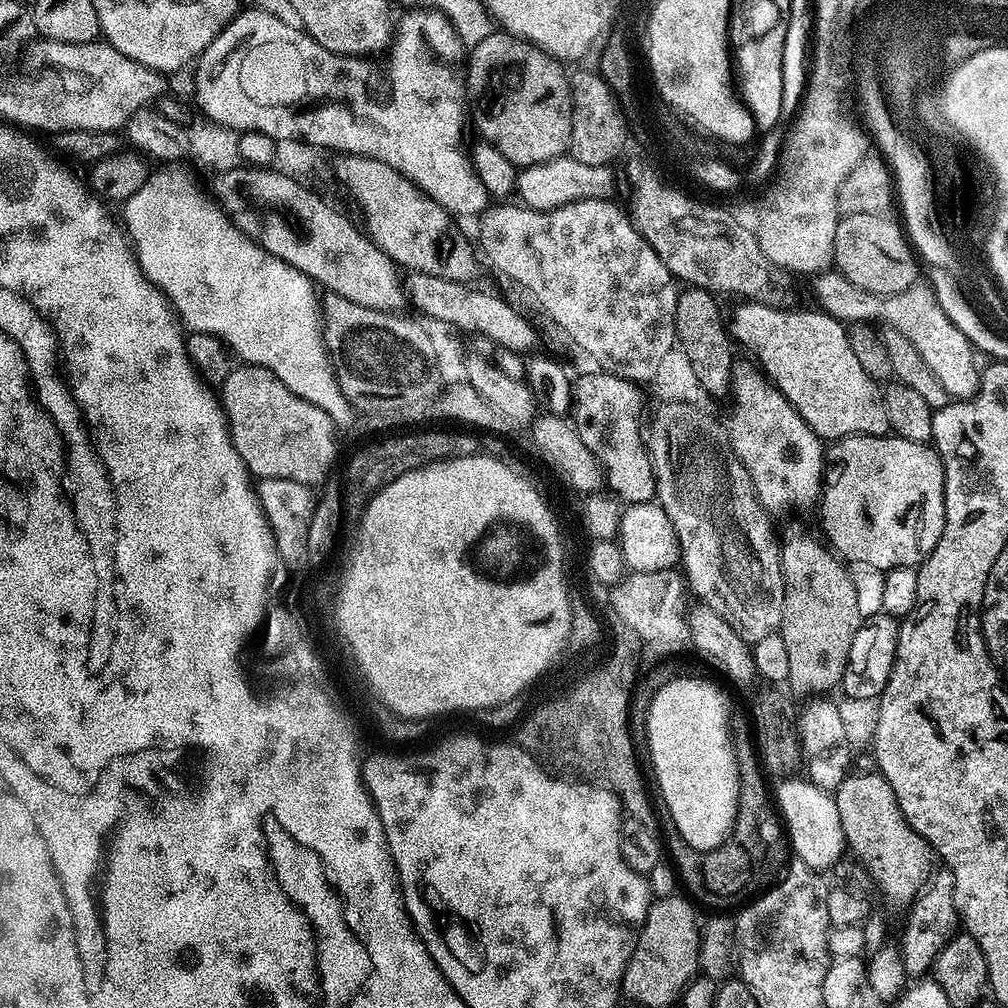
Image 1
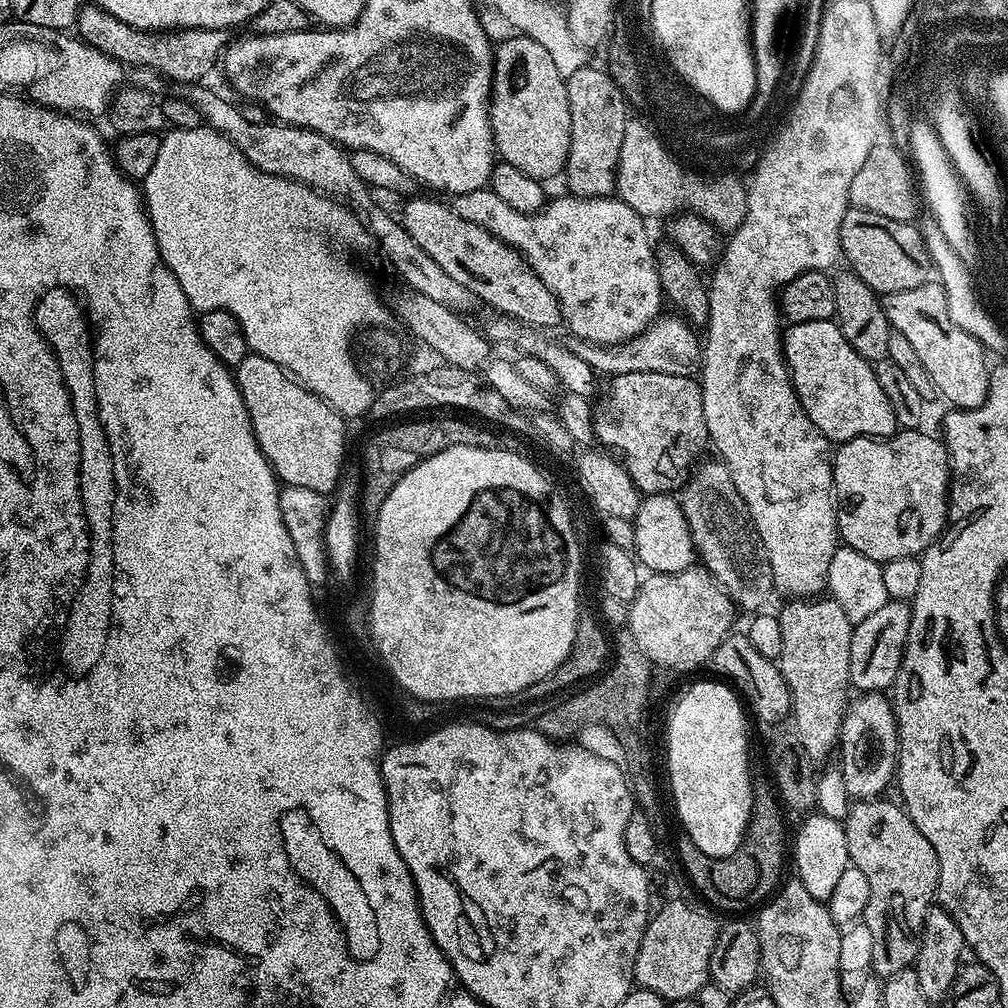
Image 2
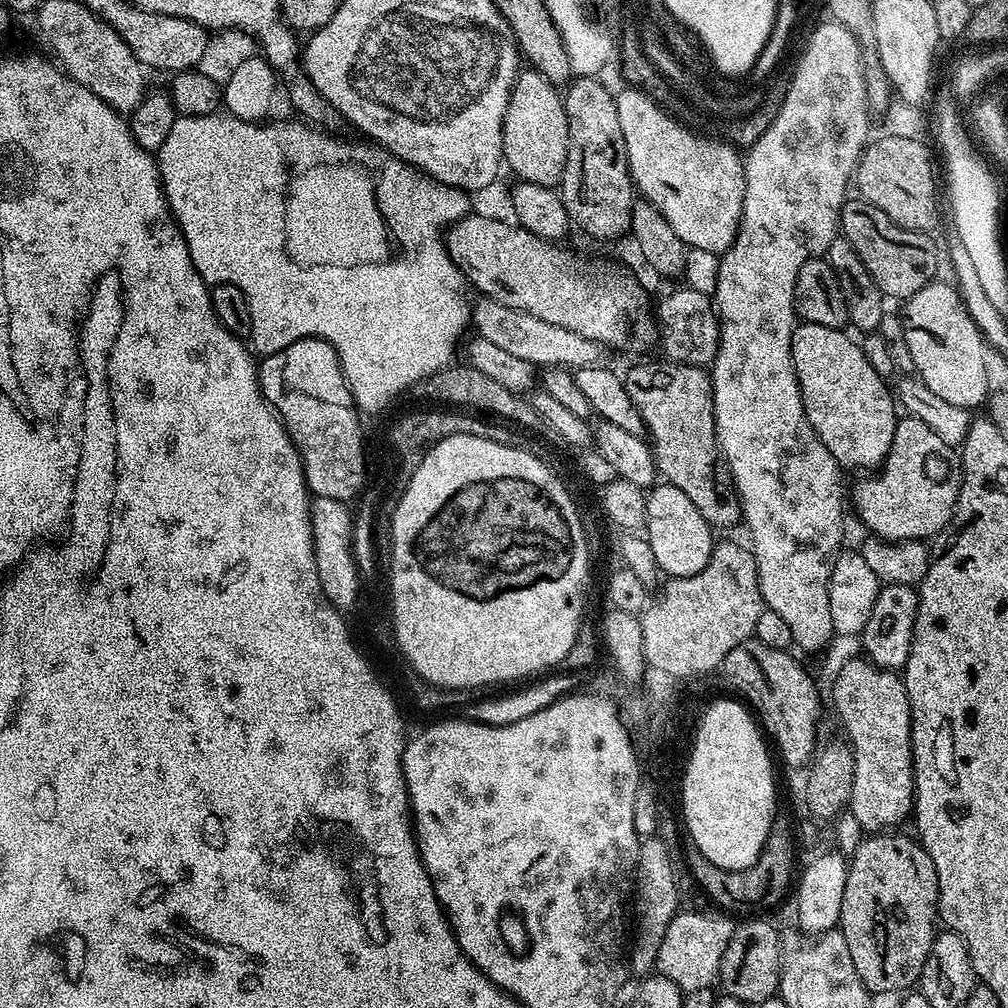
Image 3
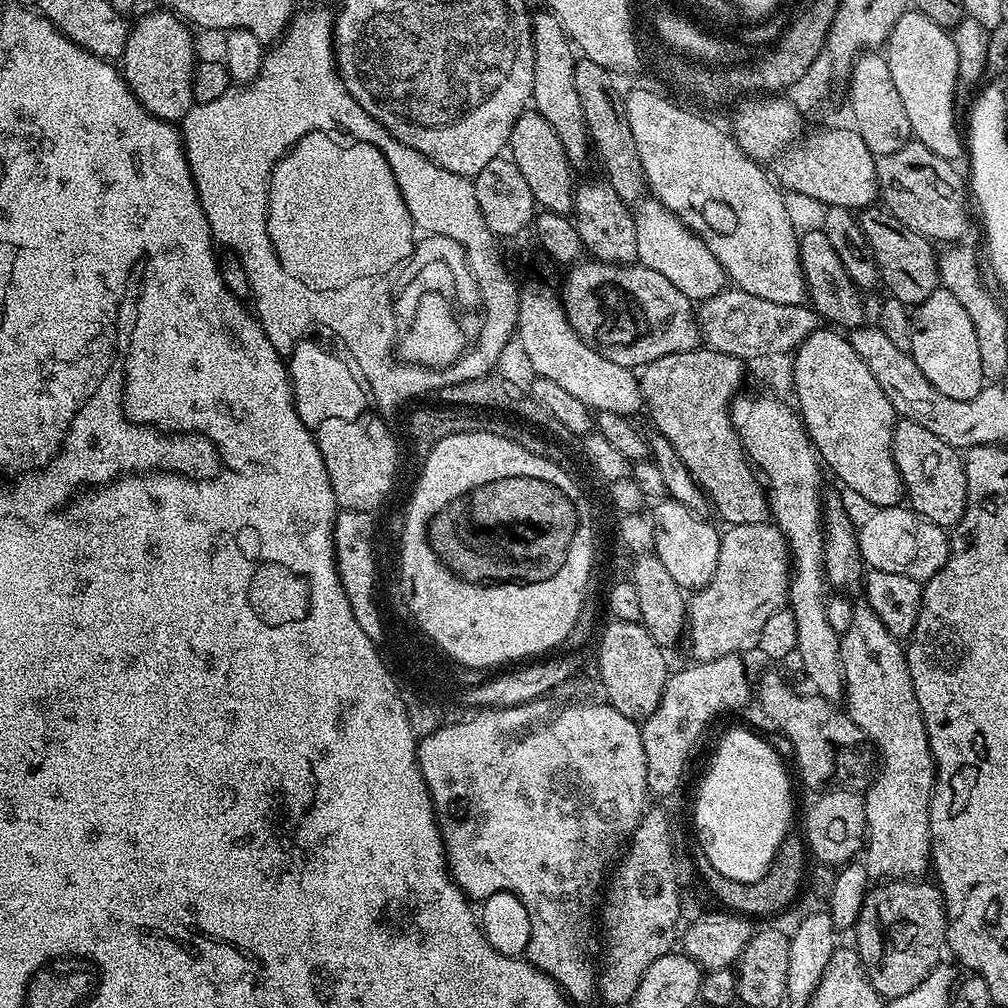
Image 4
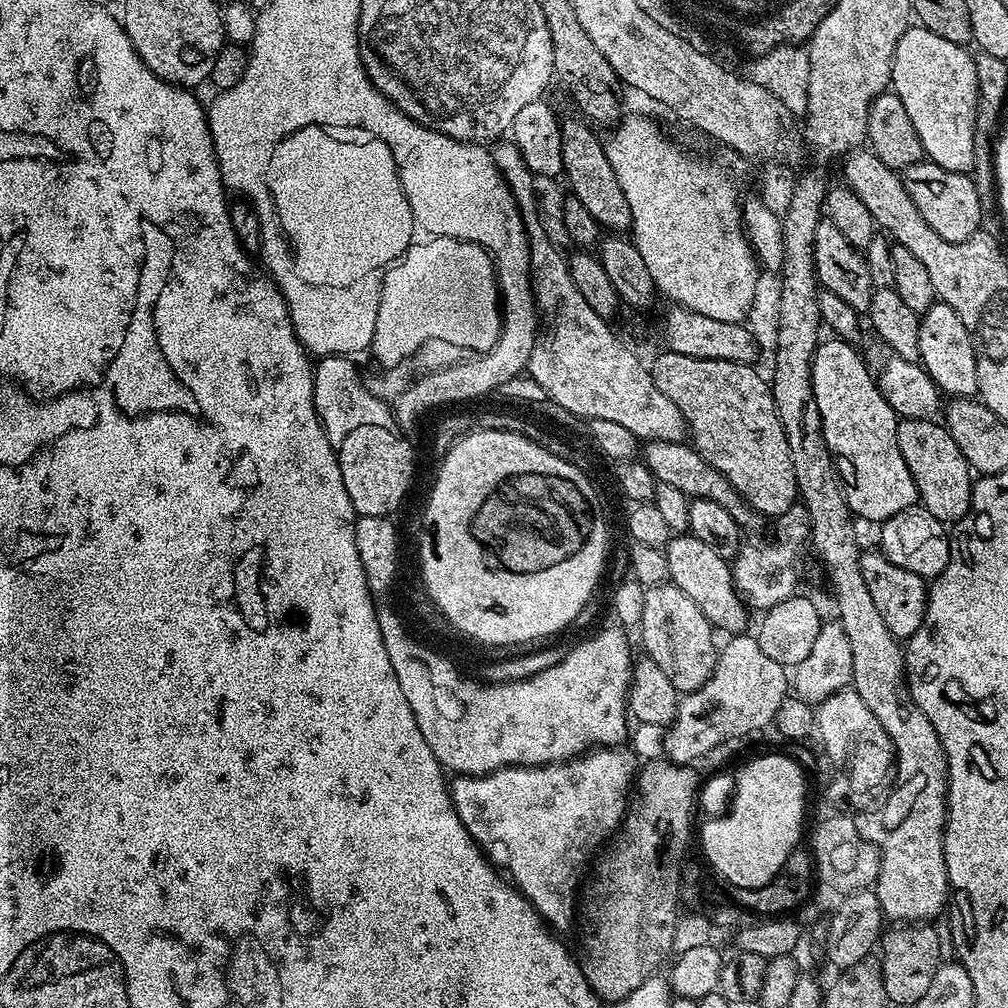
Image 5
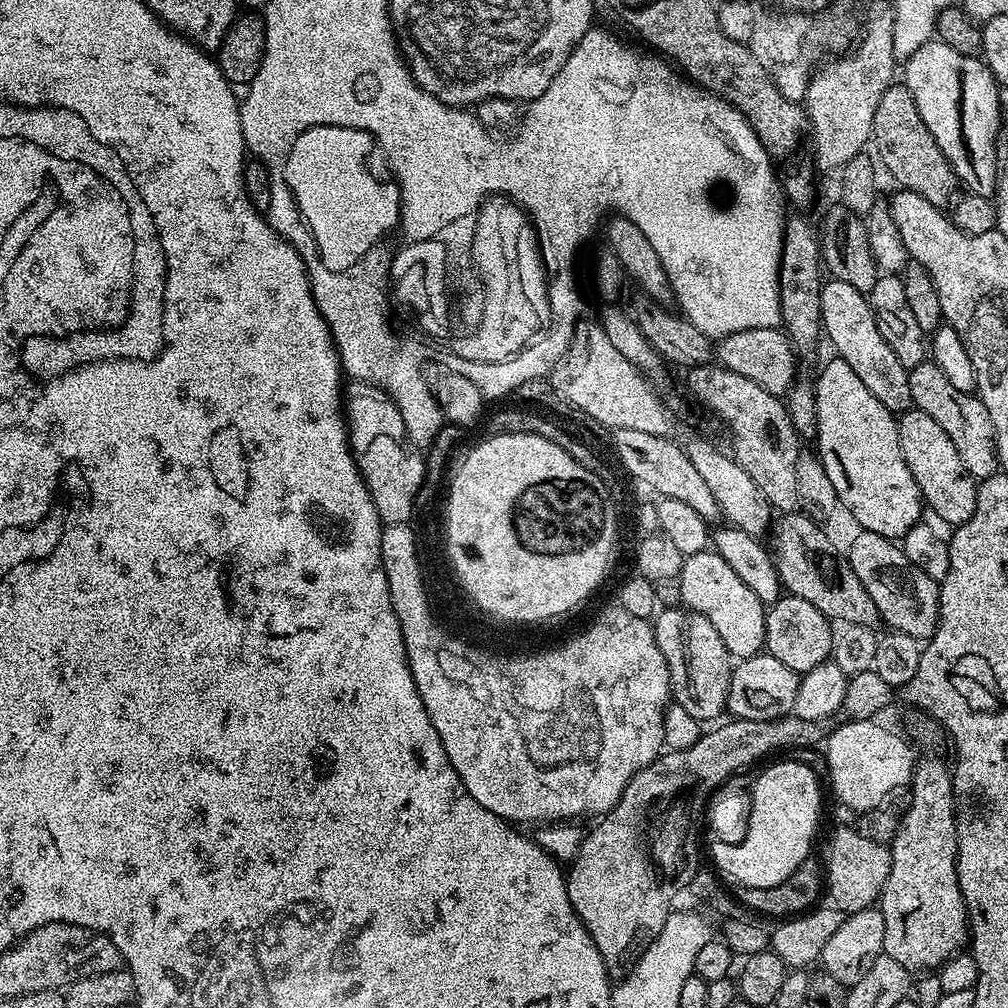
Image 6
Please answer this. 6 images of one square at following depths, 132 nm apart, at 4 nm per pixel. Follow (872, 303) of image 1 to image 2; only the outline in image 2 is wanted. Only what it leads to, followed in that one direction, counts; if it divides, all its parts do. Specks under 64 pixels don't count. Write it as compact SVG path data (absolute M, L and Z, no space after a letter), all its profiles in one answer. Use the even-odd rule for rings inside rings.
M939 282L914 286L914 290L889 292L883 297L884 312L895 331L906 334L906 339L918 350L926 374L934 382L937 393L957 409L977 408L988 393L990 363L984 355L986 349L974 337L959 329L947 314L946 294Z

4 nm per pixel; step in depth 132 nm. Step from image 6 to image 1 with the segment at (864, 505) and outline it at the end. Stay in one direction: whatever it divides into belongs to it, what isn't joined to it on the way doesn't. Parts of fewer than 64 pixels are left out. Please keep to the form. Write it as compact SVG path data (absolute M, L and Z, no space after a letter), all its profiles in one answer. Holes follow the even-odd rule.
M740 302L733 314L732 320L730 316L730 332L734 337L737 345L745 344L750 351L753 352L755 363L759 365L765 376L775 384L781 394L794 406L794 410L798 410L798 414L814 431L817 436L828 442L835 442L842 439L843 436L882 436L889 431L887 424L886 410L884 409L884 393L881 385L877 381L870 378L870 374L866 374L866 370L862 370L862 366L858 363L858 358L854 354L854 350L850 350L850 338L848 337L848 328L839 320L835 320L833 316L827 316L825 312L813 310L813 312L800 312L801 310L789 310L786 308L767 308L761 304L751 302Z

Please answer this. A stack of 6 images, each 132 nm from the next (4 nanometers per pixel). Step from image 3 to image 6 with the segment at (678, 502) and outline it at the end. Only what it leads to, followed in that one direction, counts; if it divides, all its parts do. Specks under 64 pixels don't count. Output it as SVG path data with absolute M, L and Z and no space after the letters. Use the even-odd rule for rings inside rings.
M715 550L685 556L678 583L683 607L710 618L710 623L714 625L714 630L718 630L722 642L726 642L726 650L732 657L747 658L757 655L764 648L766 606L758 594L752 593L750 586L746 586L746 582L742 582L730 566L726 566Z

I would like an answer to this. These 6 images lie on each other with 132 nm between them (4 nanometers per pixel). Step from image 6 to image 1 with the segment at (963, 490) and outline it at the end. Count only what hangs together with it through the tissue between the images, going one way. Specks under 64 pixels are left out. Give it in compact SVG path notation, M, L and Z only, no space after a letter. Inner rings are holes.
M893 434L843 436L827 445L819 508L823 539L837 557L852 564L869 564L885 570L898 566L916 568L923 564L934 546L938 546L944 529L944 467L940 456L931 443L907 441Z

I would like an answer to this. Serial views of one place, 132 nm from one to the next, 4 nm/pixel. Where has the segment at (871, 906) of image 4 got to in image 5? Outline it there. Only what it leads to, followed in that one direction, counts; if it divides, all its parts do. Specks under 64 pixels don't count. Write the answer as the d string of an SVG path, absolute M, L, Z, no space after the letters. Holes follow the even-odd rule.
M908 922L903 926L892 926L892 929L889 927L883 933L882 948L884 944L884 953L879 953L878 959L889 1005L905 1004L905 1006L911 1006L925 996L926 990L930 989L930 982L933 981L934 974L942 963L942 957L940 957L940 936L932 927L933 925L928 922Z

